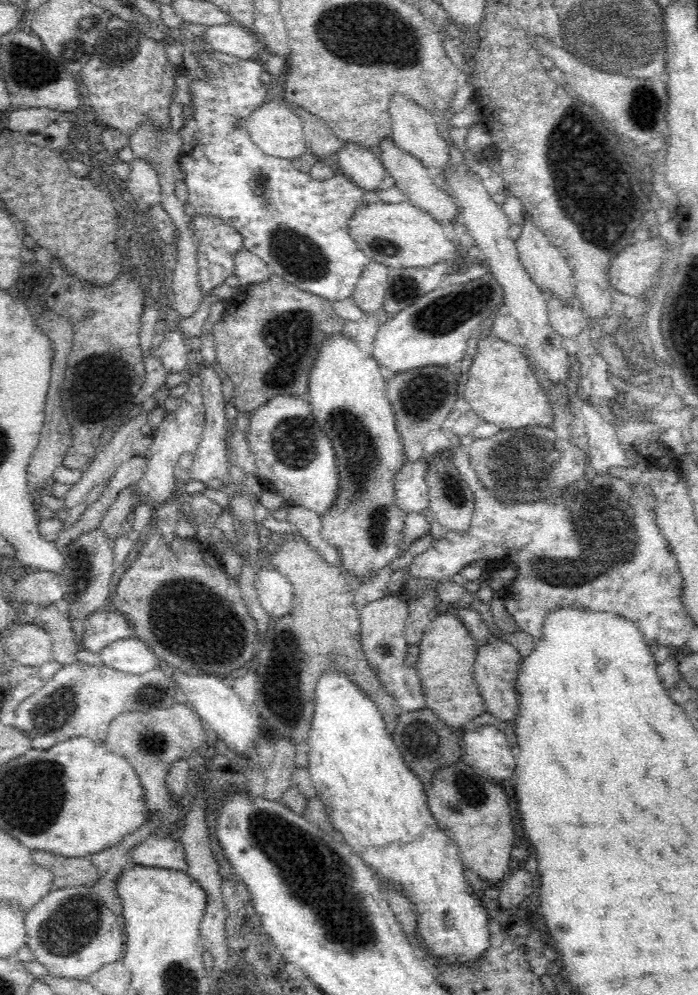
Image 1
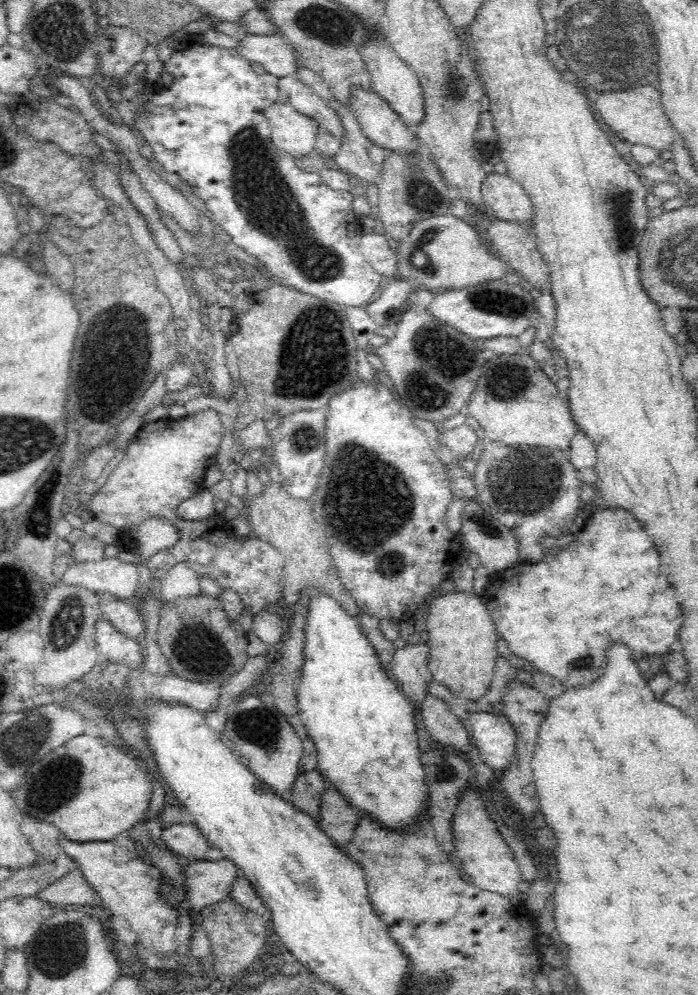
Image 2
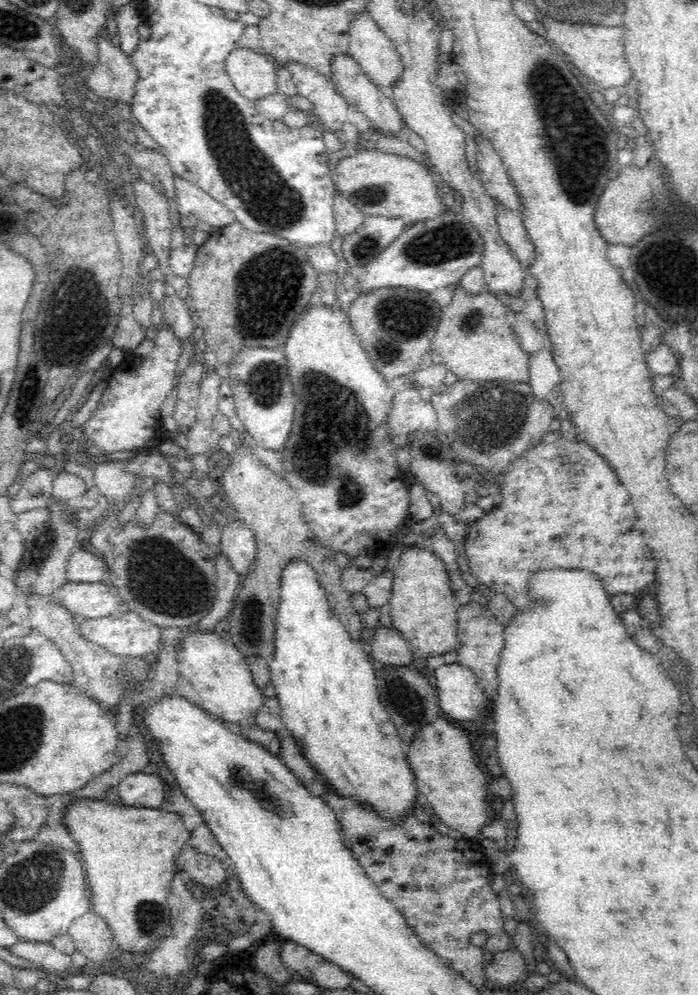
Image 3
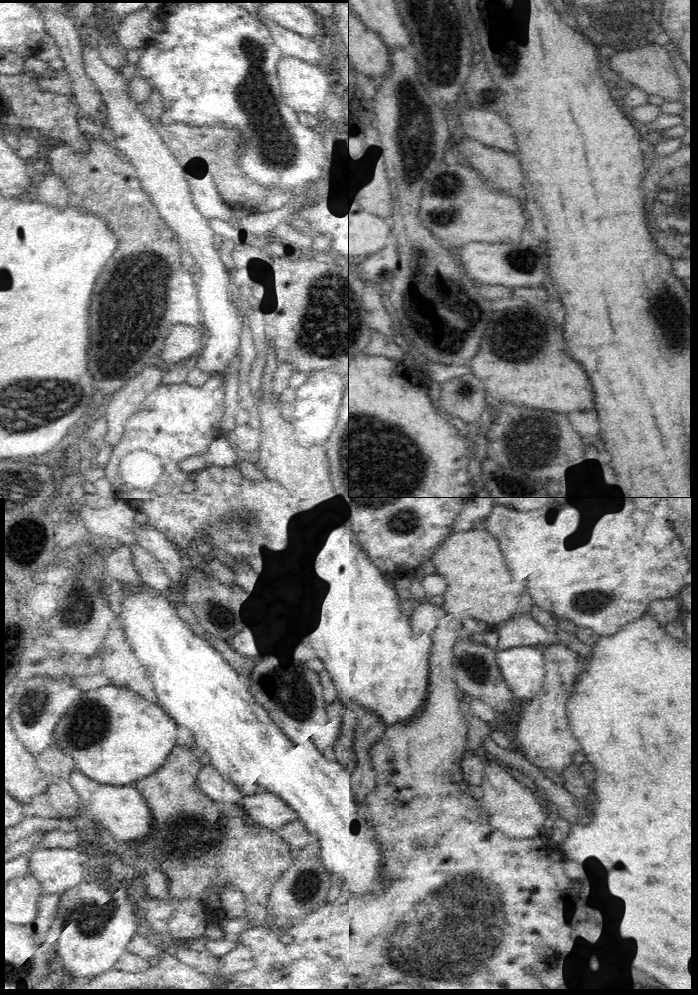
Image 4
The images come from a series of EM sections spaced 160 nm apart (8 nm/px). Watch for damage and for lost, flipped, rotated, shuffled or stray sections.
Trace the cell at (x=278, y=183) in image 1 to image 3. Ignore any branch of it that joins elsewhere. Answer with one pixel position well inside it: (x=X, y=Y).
(x=276, y=180)

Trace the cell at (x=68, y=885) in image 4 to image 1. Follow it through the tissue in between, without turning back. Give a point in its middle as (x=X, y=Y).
(x=0, y=932)

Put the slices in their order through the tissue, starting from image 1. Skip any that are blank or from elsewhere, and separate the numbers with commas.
1, 3, 2, 4

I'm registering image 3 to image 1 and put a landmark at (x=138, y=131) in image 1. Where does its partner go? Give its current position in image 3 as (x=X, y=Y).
(x=104, y=76)

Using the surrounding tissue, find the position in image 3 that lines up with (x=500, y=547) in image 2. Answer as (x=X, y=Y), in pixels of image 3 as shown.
(x=467, y=491)

